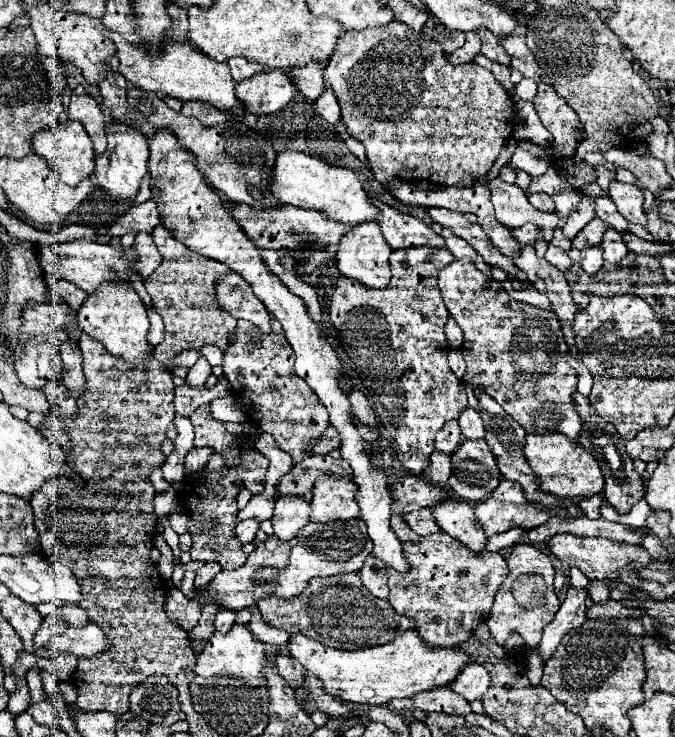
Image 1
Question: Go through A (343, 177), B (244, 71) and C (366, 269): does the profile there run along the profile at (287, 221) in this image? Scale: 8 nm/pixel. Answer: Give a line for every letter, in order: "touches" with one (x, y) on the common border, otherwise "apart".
A: touches (319, 211)
B: apart
C: touches (341, 237)

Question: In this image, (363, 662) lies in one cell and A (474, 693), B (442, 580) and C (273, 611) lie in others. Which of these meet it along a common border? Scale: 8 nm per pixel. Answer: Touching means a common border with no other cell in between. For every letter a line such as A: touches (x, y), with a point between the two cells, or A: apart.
A: touches (460, 671)
B: touches (431, 644)
C: touches (349, 649)

